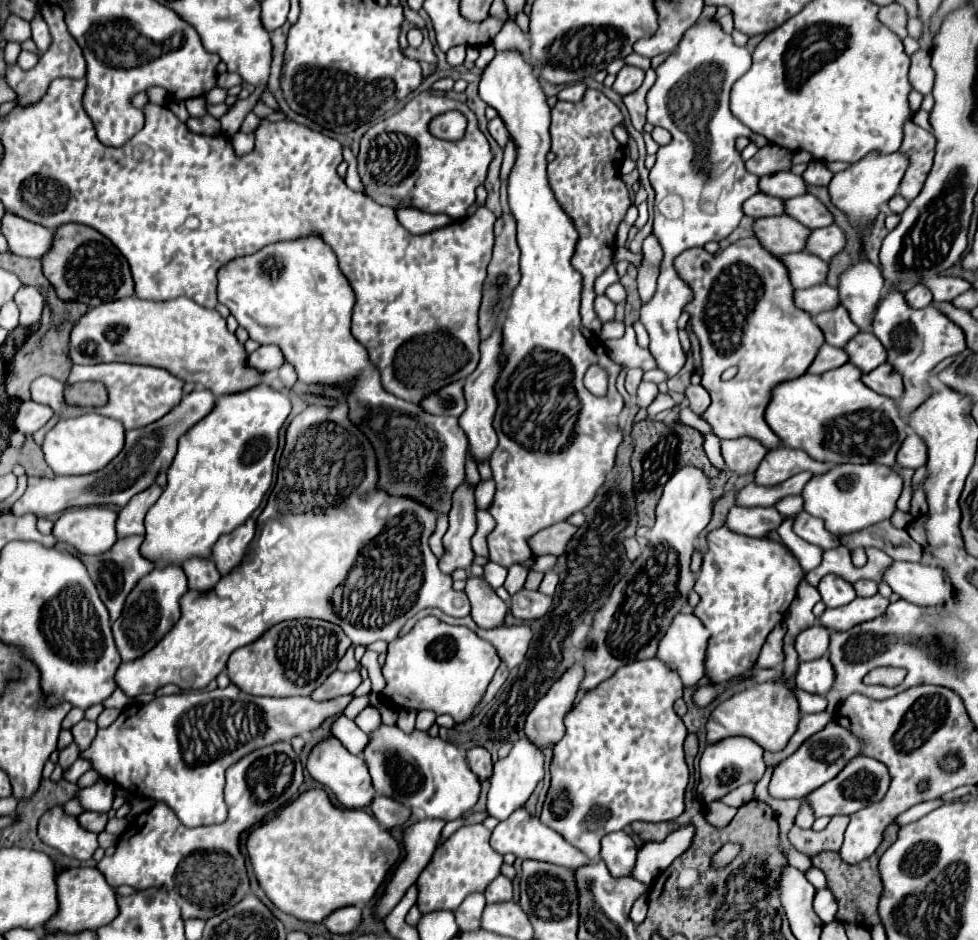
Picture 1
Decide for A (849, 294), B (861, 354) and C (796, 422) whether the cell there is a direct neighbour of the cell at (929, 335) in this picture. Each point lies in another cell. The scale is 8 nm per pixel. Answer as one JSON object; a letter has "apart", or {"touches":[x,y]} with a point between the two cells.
{"A":{"touches":[877,306]},"B":{"touches":[882,344]},"C":{"touches":[900,411]}}

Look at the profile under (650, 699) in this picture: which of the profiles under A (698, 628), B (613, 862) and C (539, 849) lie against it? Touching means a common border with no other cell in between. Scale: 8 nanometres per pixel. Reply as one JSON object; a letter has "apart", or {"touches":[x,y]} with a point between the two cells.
{"A":{"touches":[673,669]},"B":{"touches":[603,837]},"C":{"touches":[564,839]}}

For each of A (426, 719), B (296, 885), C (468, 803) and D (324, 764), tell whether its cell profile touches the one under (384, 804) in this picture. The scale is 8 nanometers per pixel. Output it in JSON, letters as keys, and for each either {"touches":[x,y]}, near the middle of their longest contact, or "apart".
{"A":"apart","B":{"touches":[377,820]},"C":{"touches":[386,796]},"D":{"touches":[372,801]}}

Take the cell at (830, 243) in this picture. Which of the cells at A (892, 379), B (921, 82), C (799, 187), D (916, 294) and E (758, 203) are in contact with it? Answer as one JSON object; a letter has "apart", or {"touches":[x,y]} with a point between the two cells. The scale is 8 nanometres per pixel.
{"A":"apart","B":"apart","C":"apart","D":"apart","E":"apart"}

